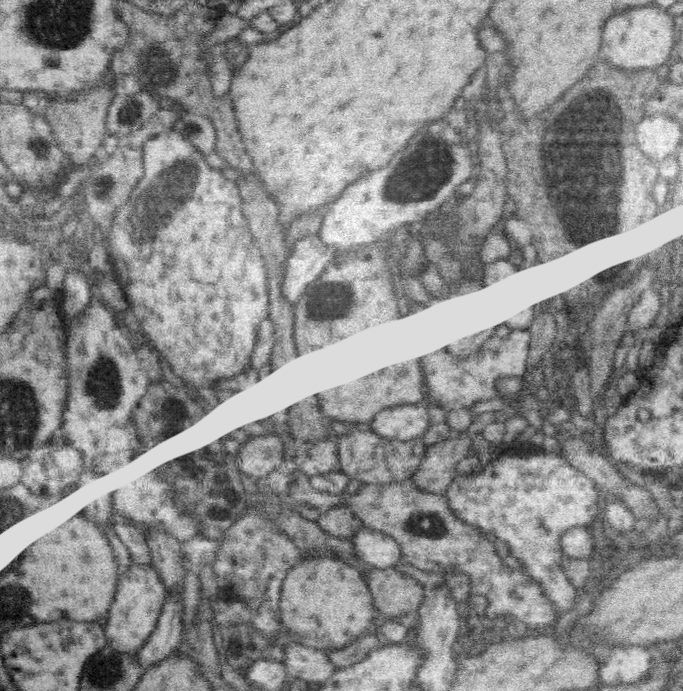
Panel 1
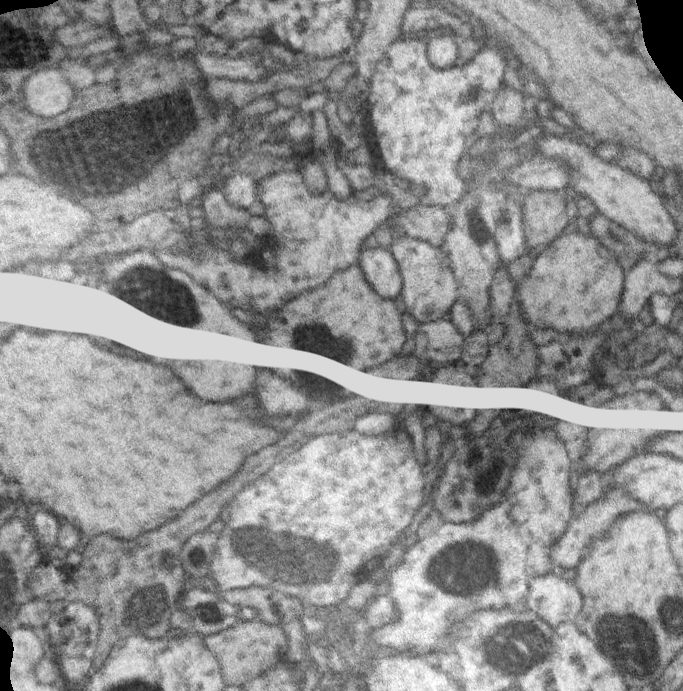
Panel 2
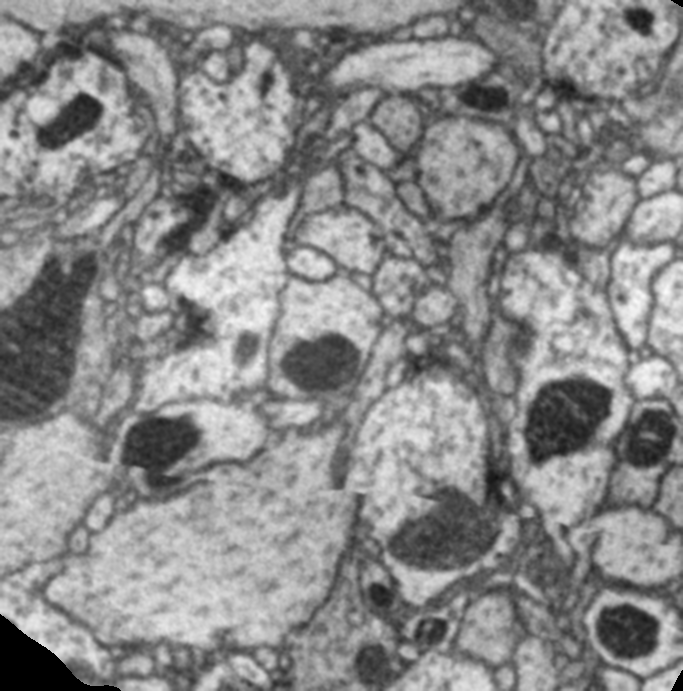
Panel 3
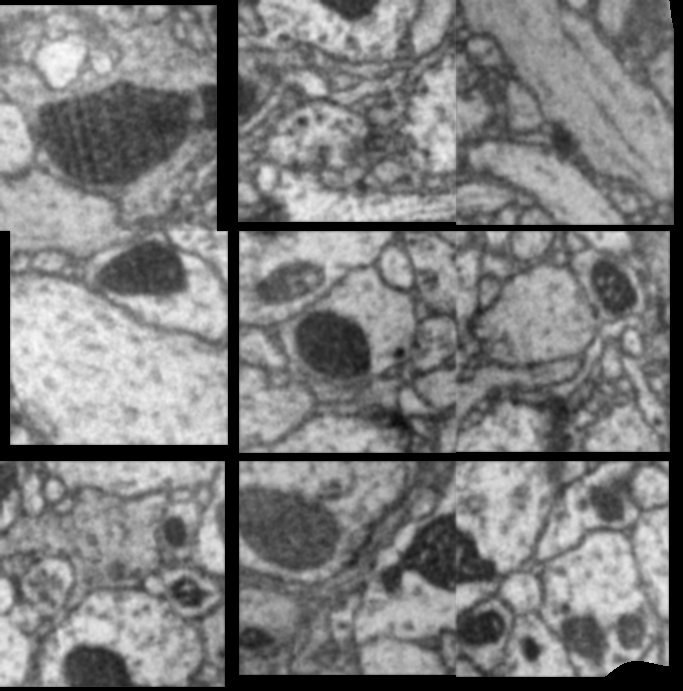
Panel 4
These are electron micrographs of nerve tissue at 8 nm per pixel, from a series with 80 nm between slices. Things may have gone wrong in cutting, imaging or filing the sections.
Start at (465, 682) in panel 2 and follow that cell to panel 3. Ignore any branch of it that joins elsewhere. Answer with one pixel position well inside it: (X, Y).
(653, 438)

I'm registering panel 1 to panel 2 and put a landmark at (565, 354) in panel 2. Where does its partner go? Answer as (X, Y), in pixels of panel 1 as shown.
(261, 564)

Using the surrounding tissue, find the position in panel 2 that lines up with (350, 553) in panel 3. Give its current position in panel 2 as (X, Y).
(202, 512)

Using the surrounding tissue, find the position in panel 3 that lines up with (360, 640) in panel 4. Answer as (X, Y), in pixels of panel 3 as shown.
(587, 554)

